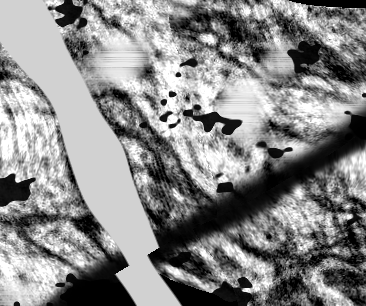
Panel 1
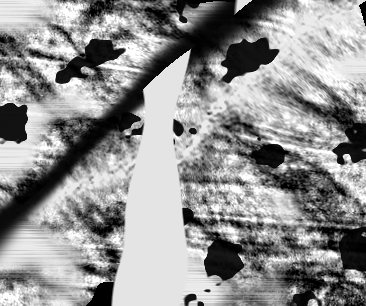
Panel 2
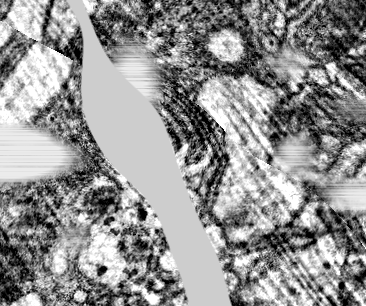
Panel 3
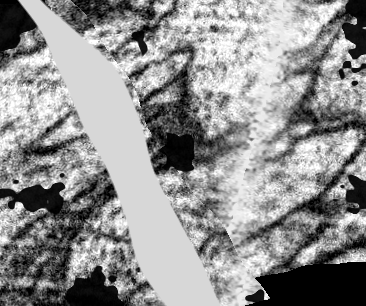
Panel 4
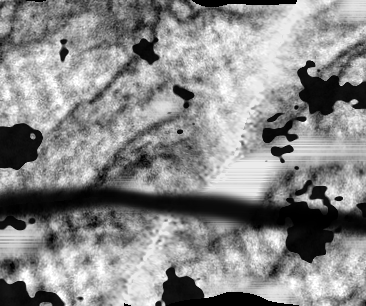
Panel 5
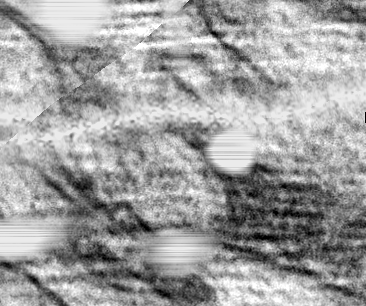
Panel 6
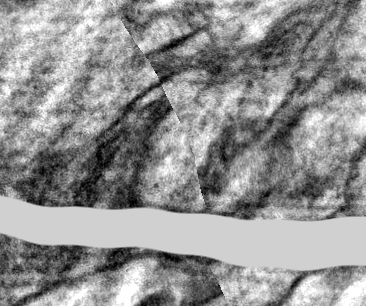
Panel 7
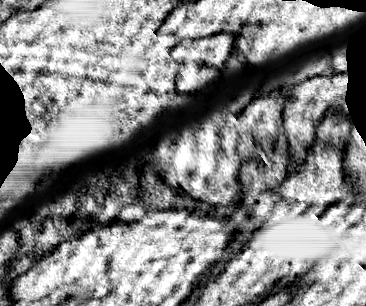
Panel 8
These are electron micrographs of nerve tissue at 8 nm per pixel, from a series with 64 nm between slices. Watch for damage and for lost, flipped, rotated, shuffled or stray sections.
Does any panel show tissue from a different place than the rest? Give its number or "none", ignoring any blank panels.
3

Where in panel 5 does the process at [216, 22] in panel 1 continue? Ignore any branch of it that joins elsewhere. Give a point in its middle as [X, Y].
[183, 12]

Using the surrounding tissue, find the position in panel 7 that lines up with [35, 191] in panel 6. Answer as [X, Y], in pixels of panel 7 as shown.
[301, 142]

